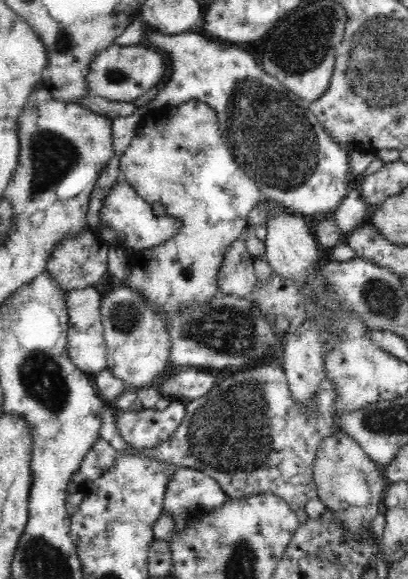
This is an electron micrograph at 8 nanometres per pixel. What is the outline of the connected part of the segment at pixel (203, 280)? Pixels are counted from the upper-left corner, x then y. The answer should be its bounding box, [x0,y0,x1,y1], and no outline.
[120,100,264,317]

